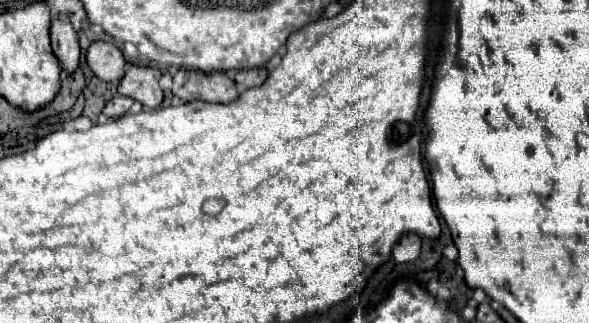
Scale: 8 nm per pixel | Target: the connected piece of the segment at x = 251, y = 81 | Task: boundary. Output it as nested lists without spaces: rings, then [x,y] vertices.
[[[260,67],[260,69],[246,69],[246,71],[238,71],[234,75],[234,81],[240,89],[250,89],[250,87],[258,87],[262,85],[266,79],[266,69]]]

